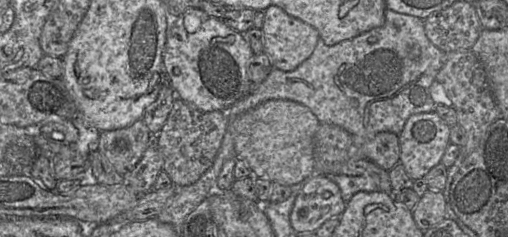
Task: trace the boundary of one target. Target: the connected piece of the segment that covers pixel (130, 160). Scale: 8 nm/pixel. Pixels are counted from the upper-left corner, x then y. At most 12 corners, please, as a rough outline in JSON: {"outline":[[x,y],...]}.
{"outline":[[143,119],[100,132],[98,151],[124,175],[152,142]]}

